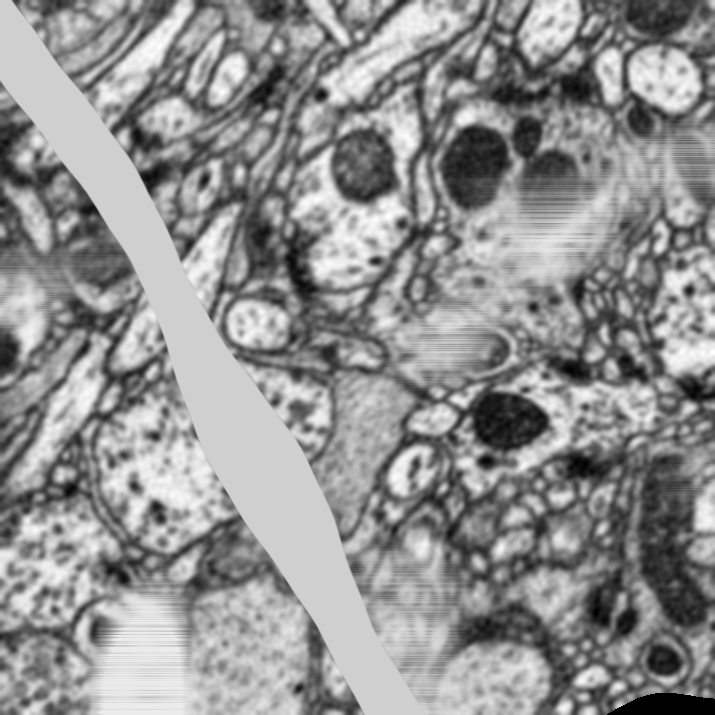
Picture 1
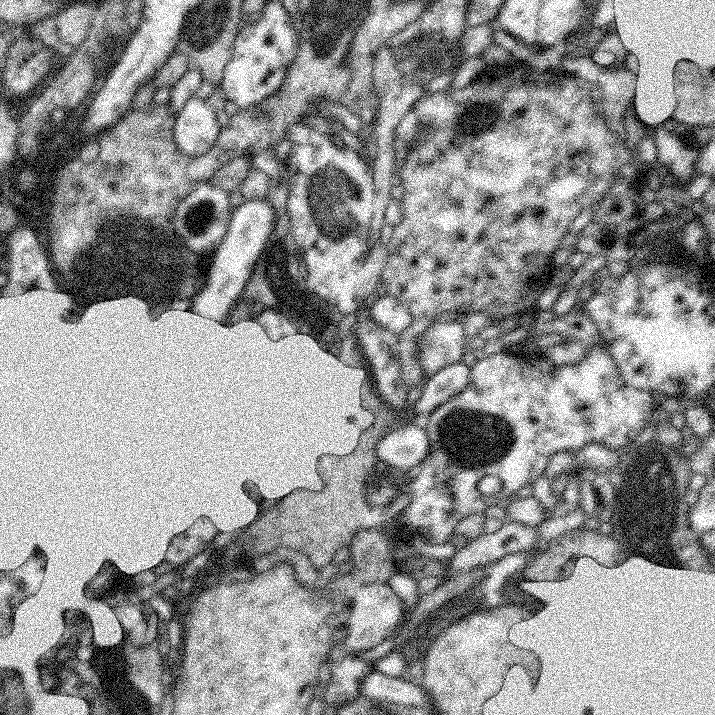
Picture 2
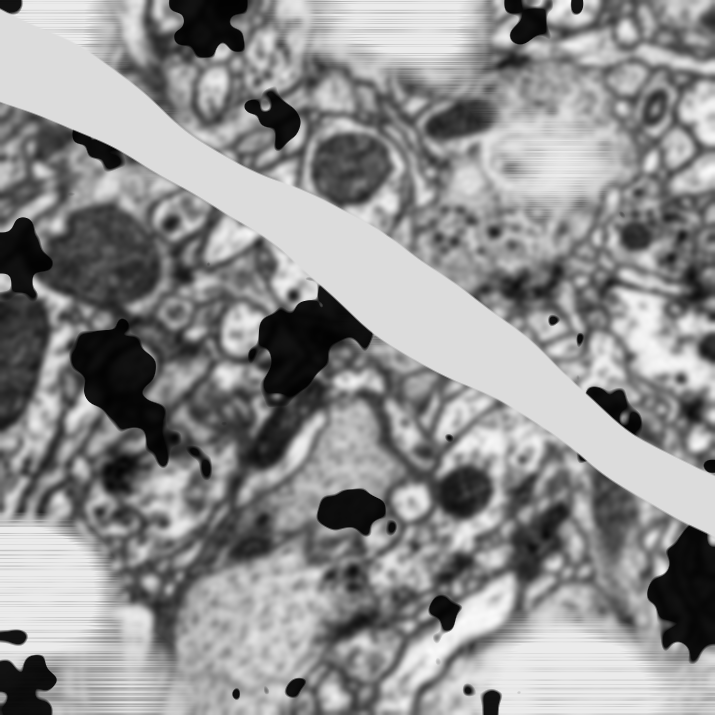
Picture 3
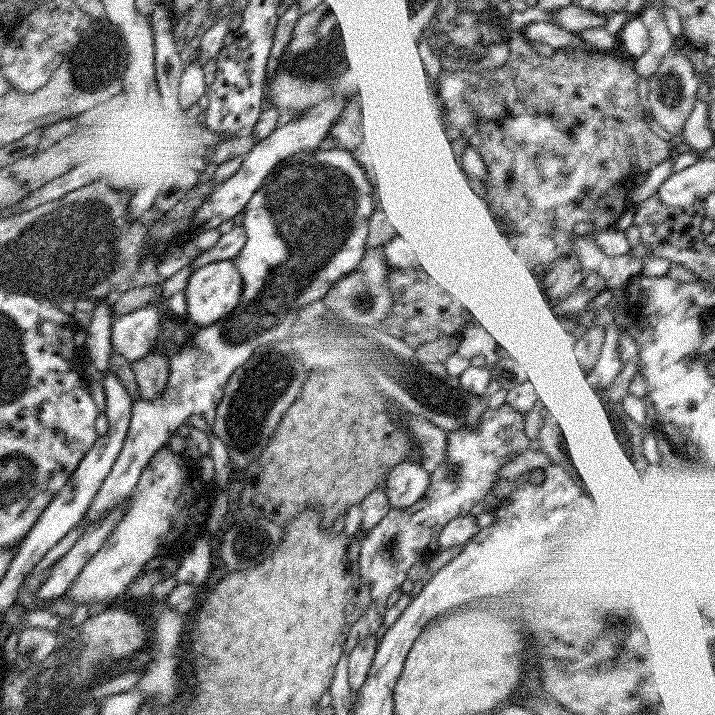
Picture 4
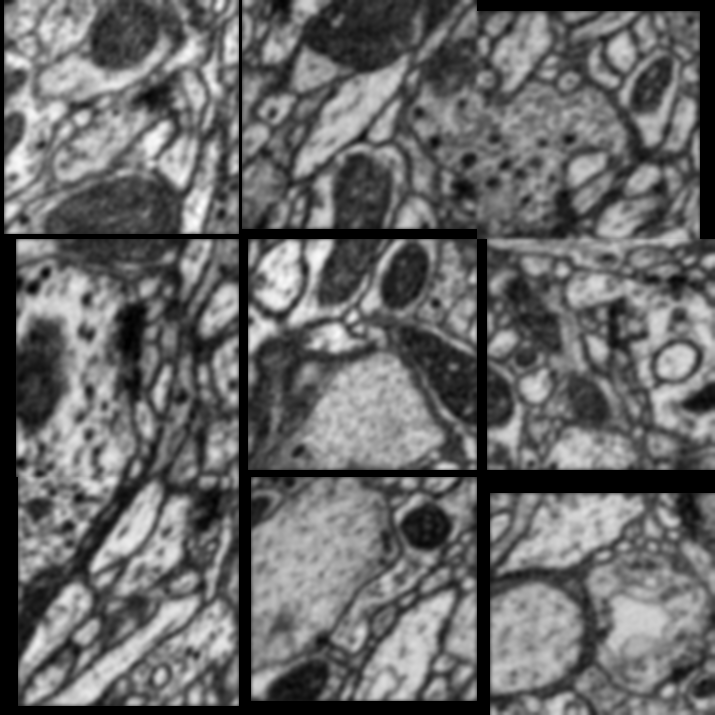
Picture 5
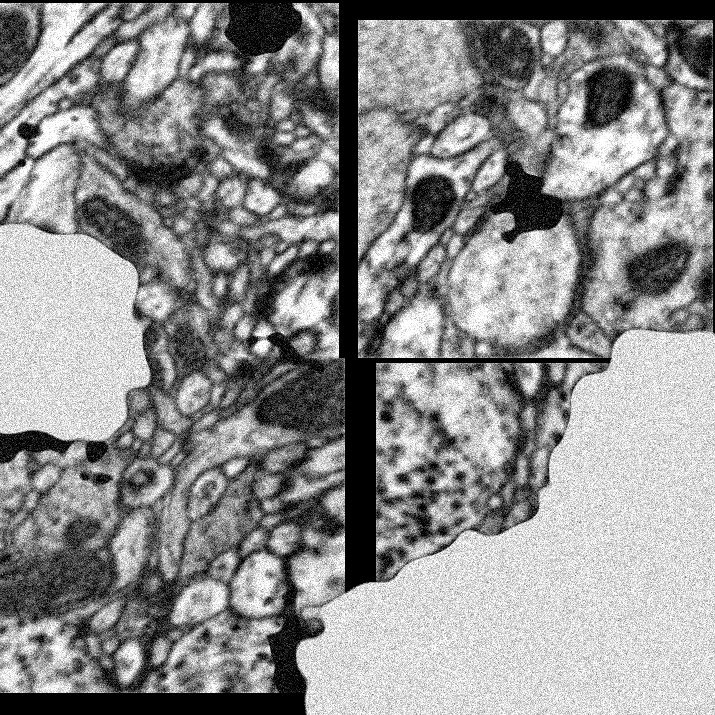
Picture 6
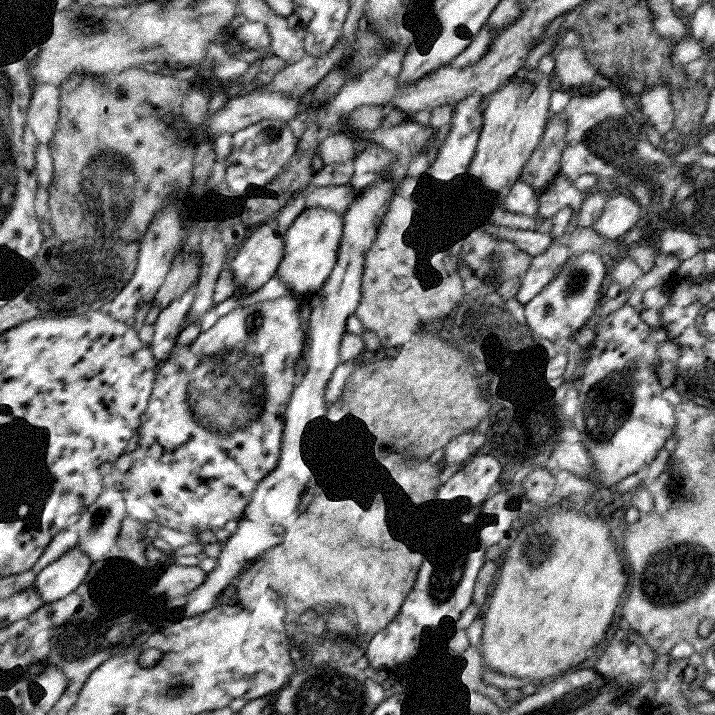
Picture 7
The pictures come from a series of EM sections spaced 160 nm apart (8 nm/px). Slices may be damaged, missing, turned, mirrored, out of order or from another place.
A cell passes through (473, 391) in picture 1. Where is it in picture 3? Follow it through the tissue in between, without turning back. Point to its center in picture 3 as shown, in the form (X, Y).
(457, 414)

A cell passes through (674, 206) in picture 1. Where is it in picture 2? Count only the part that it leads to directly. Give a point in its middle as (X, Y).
(679, 146)

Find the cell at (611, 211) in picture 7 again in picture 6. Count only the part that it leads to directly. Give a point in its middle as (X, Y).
(261, 198)

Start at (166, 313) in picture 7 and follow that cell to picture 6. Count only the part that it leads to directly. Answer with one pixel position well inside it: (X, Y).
(130, 658)

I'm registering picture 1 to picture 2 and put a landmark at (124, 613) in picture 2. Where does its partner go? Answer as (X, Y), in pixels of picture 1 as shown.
(116, 604)

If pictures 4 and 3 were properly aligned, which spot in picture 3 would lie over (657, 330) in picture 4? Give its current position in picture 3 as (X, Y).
(645, 328)

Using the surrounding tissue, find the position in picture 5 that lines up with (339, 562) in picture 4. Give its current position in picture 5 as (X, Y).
(356, 526)

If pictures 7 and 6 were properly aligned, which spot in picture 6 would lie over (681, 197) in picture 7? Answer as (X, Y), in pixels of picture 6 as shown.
(312, 186)

